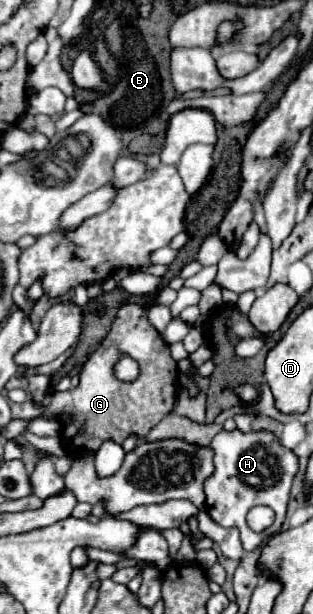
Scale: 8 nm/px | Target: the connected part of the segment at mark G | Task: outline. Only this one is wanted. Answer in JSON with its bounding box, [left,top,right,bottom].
[43,304,177,452]

